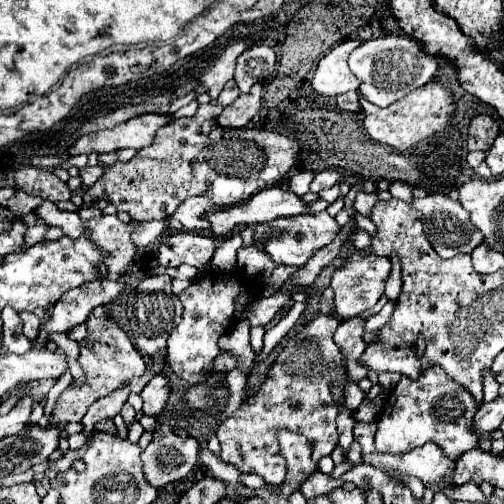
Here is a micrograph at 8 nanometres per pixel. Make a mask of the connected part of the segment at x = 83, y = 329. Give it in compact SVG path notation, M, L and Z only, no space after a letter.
M86 324L72 326L72 328L66 332L66 336L68 336L70 340L74 340L74 342L82 342L82 340L88 338L88 326L86 326Z

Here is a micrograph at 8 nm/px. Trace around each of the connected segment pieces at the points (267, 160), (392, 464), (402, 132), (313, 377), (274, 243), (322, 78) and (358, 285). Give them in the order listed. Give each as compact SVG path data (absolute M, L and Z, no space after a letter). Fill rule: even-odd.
M200 104L192 118L178 118L160 128L152 146L140 148L132 160L104 170L102 178L86 190L86 206L100 196L110 196L118 212L128 212L134 220L162 220L190 196L208 196L218 206L234 206L258 190L280 184L298 160L300 142L274 130L222 128L216 122L220 112L220 104ZM208 120L214 124L210 134L204 134L202 124Z
M356 422L356 426L354 426L354 440L362 446L362 458L364 458L364 462L370 464L370 466L380 468L382 472L400 472L400 474L404 474L404 476L416 476L416 478L420 478L420 480L424 482L424 486L426 486L428 490L432 490L432 492L442 492L440 484L452 480L452 474L454 474L456 464L454 464L450 458L444 458L442 450L440 450L436 444L426 444L426 446L422 446L420 450L412 450L412 452L402 454L402 456L376 454L374 442L372 442L372 440L374 440L374 422L372 422L372 424Z
M430 82L386 108L378 108L364 98L360 98L360 104L362 104L362 114L364 114L364 128L370 134L370 138L380 144L394 146L400 152L432 136L436 130L440 130L448 122L450 114L454 112L452 94L440 82Z
M318 314L286 342L264 382L254 388L242 400L240 408L218 426L218 440L222 448L220 458L224 462L234 464L244 474L258 474L268 484L282 484L288 472L278 446L278 432L282 428L290 428L292 432L306 436L306 440L314 446L314 462L332 454L338 444L336 418L340 416L340 406L330 388L346 388L352 384L344 366L344 354L332 340L336 326L336 318Z
M318 212L318 214L298 214L296 218L284 220L288 226L282 230L272 232L266 238L256 238L256 246L262 248L276 264L292 264L292 266L304 266L308 258L322 246L330 244L336 234L340 232L340 226L328 212Z
M346 40L328 52L320 62L312 78L312 88L322 96L338 96L350 90L358 90L358 78L348 68L350 52L360 40Z
M352 254L342 266L336 268L332 278L332 290L334 290L334 304L338 308L338 314L346 318L354 318L362 314L364 310L372 308L378 298L384 294L386 278L390 276L390 260L376 254Z

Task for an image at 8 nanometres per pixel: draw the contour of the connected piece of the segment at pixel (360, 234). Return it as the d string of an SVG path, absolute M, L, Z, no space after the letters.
M359 229L351 237L352 241L354 240L354 246L358 250L366 250L370 248L371 237L368 232L363 229Z

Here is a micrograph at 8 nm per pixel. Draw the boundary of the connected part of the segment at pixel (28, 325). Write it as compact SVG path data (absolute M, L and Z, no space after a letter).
M28 311L21 312L19 316L20 318L24 318L23 332L26 338L29 340L36 338L38 336L38 330L40 330L40 320L38 320L38 317Z

